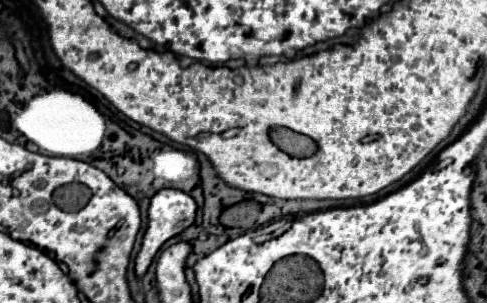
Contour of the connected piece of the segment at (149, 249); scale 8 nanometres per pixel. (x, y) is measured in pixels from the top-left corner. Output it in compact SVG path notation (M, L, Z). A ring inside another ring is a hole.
M165 188L165 190L159 190L159 192L151 198L151 204L149 204L149 210L147 210L147 230L145 230L141 248L139 248L137 256L135 256L135 276L137 276L137 278L141 278L141 276L147 272L153 256L157 254L157 250L159 250L169 238L181 234L185 228L189 228L189 226L193 224L195 212L197 212L195 200L193 200L189 194L181 192L181 190Z

